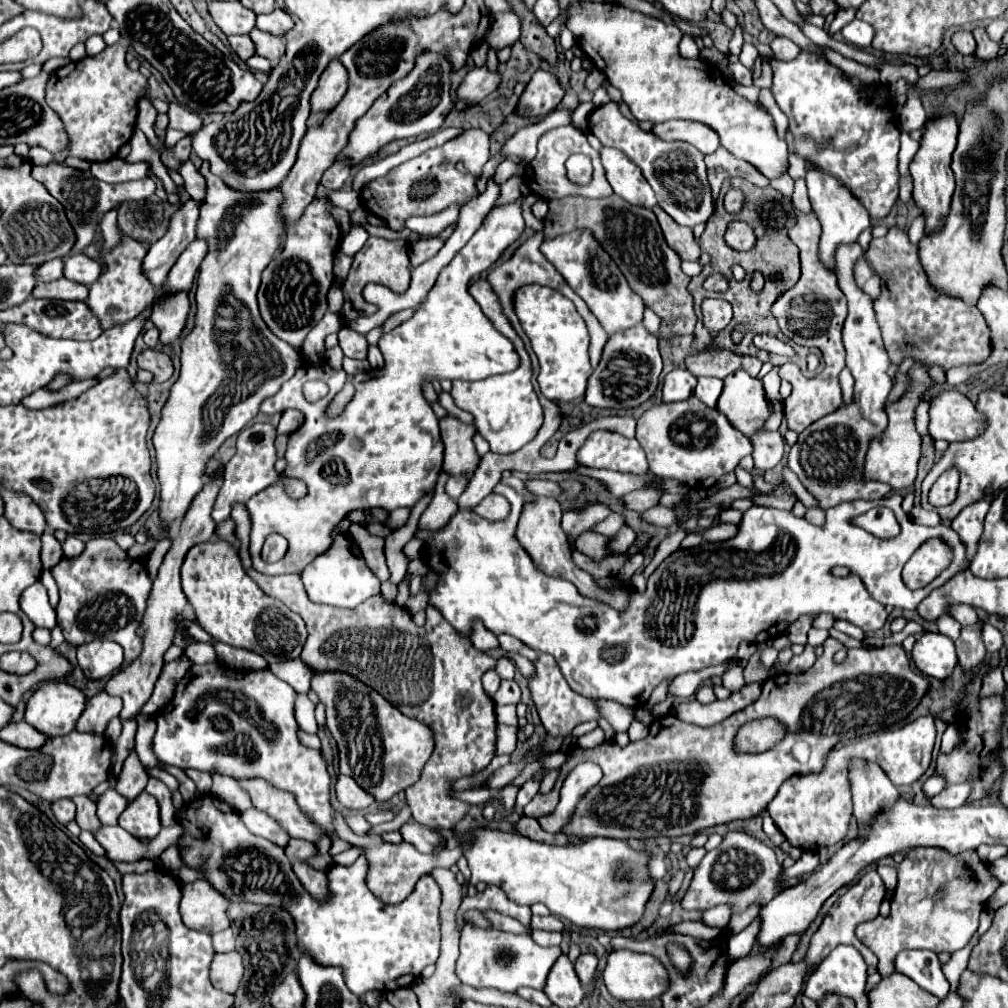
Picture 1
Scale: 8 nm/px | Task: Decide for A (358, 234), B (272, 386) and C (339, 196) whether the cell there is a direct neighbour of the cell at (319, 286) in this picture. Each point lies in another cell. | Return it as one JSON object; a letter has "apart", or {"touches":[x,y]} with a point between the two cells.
{"A":{"touches":[341,242]},"B":{"touches":[258,304]},"C":{"touches":[329,201]}}

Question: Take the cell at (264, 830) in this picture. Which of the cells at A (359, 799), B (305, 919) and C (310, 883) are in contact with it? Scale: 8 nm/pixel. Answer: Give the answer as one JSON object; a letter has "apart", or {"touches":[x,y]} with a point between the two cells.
{"A":"apart","B":{"touches":[256,834]},"C":"apart"}

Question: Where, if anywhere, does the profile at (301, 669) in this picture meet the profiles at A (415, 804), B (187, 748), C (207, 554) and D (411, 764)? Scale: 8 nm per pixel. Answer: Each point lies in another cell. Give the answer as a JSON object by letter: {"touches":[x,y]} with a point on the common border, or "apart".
{"A":{"touches":[305,663]},"B":{"touches":[281,679]},"C":{"touches":[286,658]},"D":{"touches":[310,678]}}

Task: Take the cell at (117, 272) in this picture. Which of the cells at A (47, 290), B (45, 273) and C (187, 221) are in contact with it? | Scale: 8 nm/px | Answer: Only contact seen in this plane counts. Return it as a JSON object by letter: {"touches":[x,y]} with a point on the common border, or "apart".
{"A":{"touches":[88,293]},"B":"apart","C":{"touches":[143,273]}}

